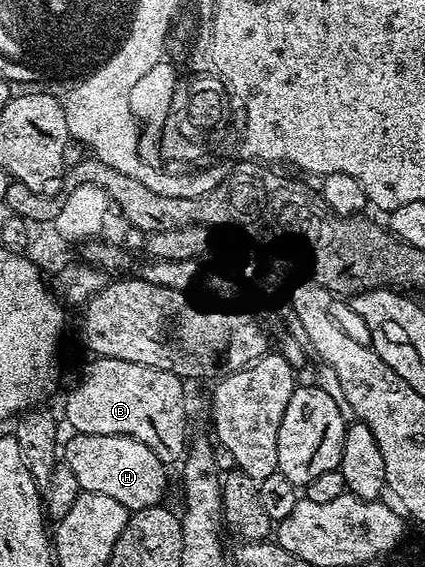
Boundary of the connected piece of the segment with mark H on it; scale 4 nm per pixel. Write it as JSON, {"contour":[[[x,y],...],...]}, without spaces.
{"contour":[[[75,434],[70,437],[72,440],[62,445],[61,460],[62,463],[69,466],[69,470],[73,470],[73,475],[77,478],[80,489],[85,492],[96,492],[97,494],[106,494],[109,498],[121,502],[121,506],[125,506],[128,513],[137,510],[145,510],[146,508],[157,508],[164,503],[163,495],[167,492],[167,472],[168,465],[161,462],[161,458],[157,458],[157,454],[153,454],[153,450],[149,450],[149,446],[145,446],[145,442],[137,442],[137,438],[129,438],[128,436],[102,436],[101,434]]]}

